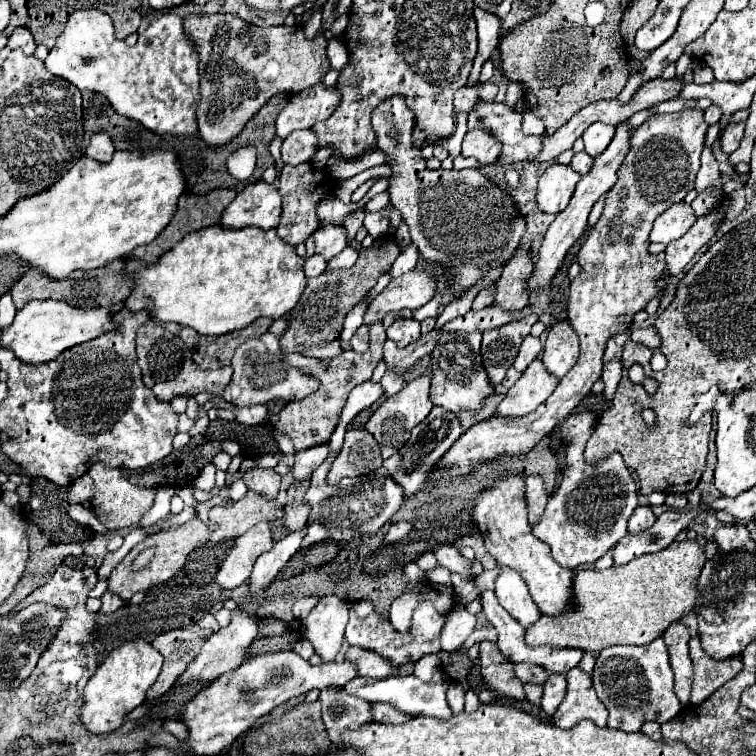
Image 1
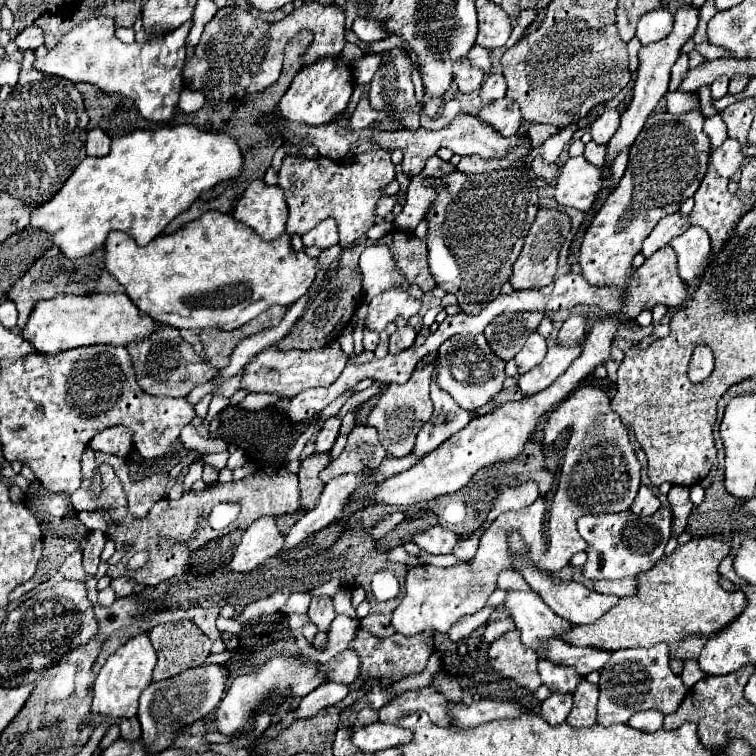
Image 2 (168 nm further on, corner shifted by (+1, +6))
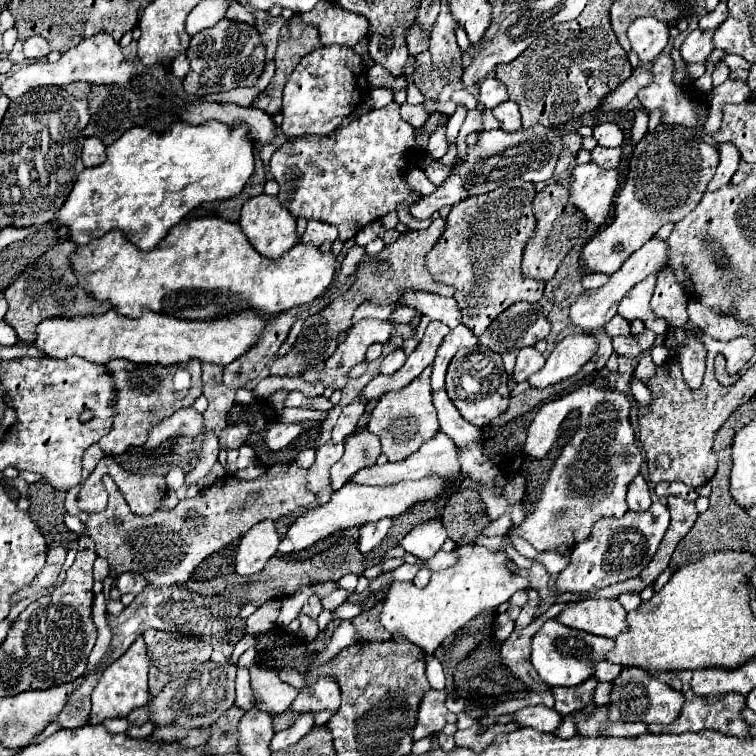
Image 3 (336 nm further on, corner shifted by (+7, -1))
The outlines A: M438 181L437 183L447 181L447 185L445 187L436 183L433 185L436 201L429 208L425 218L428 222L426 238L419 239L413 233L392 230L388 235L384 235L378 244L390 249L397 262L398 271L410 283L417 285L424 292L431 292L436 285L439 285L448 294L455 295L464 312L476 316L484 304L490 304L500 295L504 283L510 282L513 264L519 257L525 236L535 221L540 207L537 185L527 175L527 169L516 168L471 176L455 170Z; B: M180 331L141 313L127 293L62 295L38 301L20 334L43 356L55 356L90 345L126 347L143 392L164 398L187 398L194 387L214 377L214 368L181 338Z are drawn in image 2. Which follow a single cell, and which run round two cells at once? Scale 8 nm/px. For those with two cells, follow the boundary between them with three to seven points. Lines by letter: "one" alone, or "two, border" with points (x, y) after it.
A: two, border (426, 238), (427, 266), (436, 284)
B: two, border (162, 325), (150, 337), (147, 337), (140, 343), (129, 343), (125, 346)

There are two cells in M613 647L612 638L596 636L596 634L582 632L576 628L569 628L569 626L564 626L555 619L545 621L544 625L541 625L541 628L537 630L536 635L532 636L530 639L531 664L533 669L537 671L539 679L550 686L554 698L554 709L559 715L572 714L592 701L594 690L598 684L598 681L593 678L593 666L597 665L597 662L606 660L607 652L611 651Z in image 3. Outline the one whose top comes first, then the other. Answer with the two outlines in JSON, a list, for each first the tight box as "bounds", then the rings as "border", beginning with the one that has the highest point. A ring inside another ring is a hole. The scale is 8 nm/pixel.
[{"bounds":[530,619,614,687],"border":[[[550,619],[545,621],[544,625],[541,625],[541,628],[537,630],[536,635],[533,635],[532,639],[530,639],[530,660],[533,669],[537,671],[539,679],[546,682],[548,686],[572,687],[593,677],[593,666],[597,665],[597,662],[606,660],[607,652],[611,651],[613,647],[614,641],[612,638],[582,632],[576,630],[576,628],[564,626],[555,619]]]},{"bounds":[550,677,598,715],"border":[[[591,677],[572,687],[550,687],[554,709],[559,715],[572,714],[592,701],[598,681]]]}]

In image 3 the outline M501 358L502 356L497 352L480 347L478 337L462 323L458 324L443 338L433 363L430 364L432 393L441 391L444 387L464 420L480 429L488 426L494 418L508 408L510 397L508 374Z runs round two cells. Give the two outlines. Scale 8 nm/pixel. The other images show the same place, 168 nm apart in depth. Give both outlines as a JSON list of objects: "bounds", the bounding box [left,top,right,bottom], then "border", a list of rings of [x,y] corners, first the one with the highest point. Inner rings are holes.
[{"bounds":[430,323,478,393],"border":[[[462,323],[450,329],[437,348],[433,363],[430,364],[432,393],[441,391],[445,387],[447,368],[453,356],[456,356],[458,351],[462,351],[462,349],[476,349],[478,346],[478,337]]]},{"bounds":[444,346,510,429],"border":[[[478,346],[476,349],[462,349],[462,351],[458,351],[458,354],[453,356],[447,368],[444,388],[448,392],[449,398],[453,401],[453,405],[457,407],[464,420],[480,429],[488,426],[494,418],[497,418],[508,408],[510,397],[510,390],[507,384],[508,374],[503,367],[504,364],[501,358],[502,356],[497,354],[497,352]]]}]

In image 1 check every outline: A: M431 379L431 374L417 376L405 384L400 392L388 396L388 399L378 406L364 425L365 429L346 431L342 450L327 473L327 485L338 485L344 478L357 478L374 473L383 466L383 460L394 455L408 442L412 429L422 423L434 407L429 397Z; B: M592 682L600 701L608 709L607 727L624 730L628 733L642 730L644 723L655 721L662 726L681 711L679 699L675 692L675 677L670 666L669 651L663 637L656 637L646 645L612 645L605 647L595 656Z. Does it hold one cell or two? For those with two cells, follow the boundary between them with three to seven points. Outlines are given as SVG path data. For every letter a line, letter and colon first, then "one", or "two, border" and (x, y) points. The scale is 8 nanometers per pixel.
A: two, border (365, 430), (370, 433), (377, 443), (383, 459)
B: one

